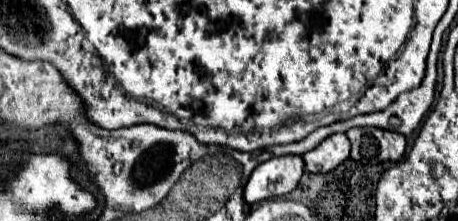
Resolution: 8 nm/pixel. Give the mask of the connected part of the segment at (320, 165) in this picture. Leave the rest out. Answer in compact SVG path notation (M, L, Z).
M344 133L326 137L316 149L304 153L304 165L310 173L328 173L346 161L350 155L350 141Z

